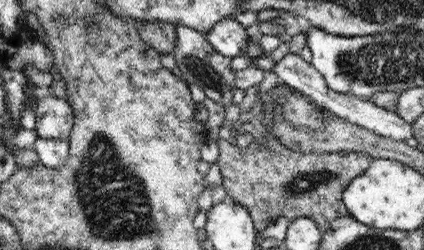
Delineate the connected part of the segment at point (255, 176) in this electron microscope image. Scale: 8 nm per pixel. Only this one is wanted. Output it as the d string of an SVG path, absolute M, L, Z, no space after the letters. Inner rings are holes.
M207 97L199 103L199 108L205 120L208 142L219 149L217 166L220 168L227 198L250 213L255 221L255 227L257 225L263 227L265 221L269 221L269 217L259 215L263 209L267 209L273 217L277 217L281 224L292 222L297 218L311 218L323 232L329 229L333 221L348 215L348 209L342 202L342 193L354 177L361 175L371 165L374 157L369 153L302 154L283 147L266 131L262 134L270 140L274 150L258 144L251 145L247 149L238 145L233 146L219 135L219 129L224 123L225 108ZM257 201L263 205L257 207Z

